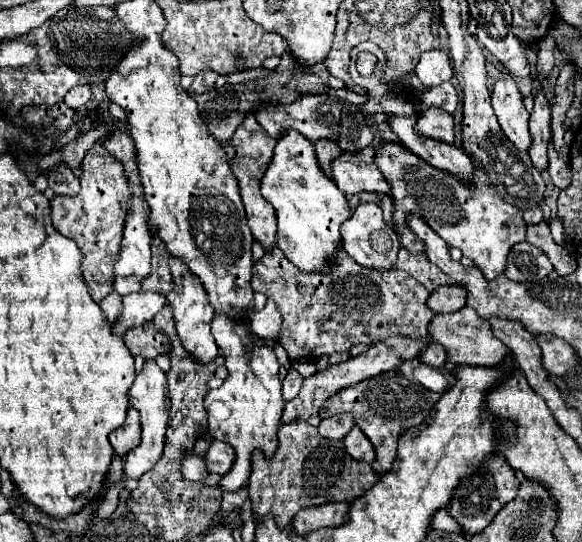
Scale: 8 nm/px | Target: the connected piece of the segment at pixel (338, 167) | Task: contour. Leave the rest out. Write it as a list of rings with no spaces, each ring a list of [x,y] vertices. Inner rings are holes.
[[[377,145],[367,147],[359,155],[343,153],[333,161],[333,177],[335,185],[343,193],[359,195],[361,191],[371,193],[385,193],[391,197],[391,185],[379,171],[379,167],[373,163],[377,153]]]

